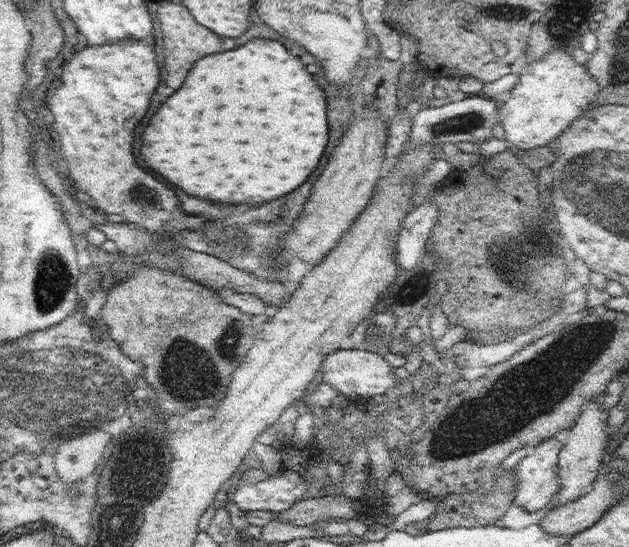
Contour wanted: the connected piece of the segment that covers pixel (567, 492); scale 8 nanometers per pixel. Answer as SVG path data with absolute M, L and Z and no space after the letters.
M601 398L588 400L588 403L582 407L582 415L576 419L575 425L564 433L568 441L562 446L558 458L558 472L556 473L558 473L558 479L561 480L561 489L556 506L574 501L583 495L596 481L598 470L604 465L604 449L613 428L608 425L609 413L602 409L601 403Z

